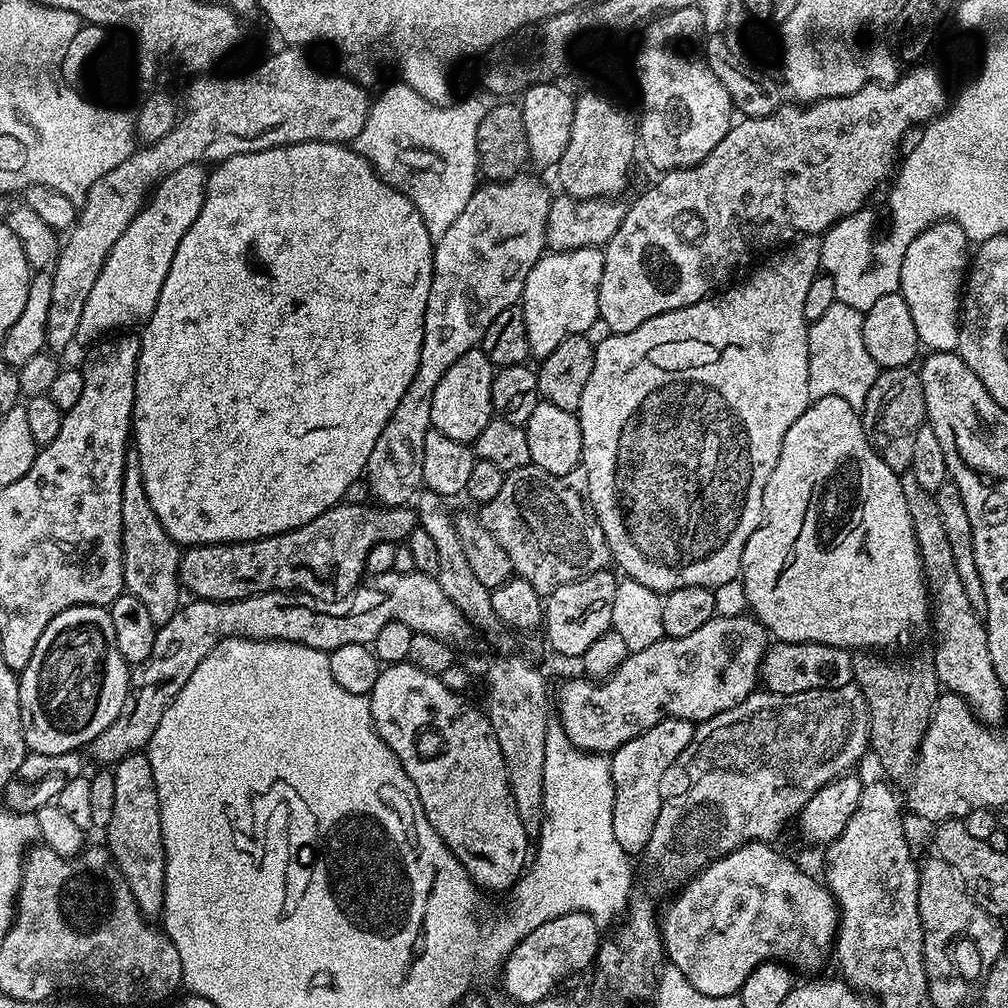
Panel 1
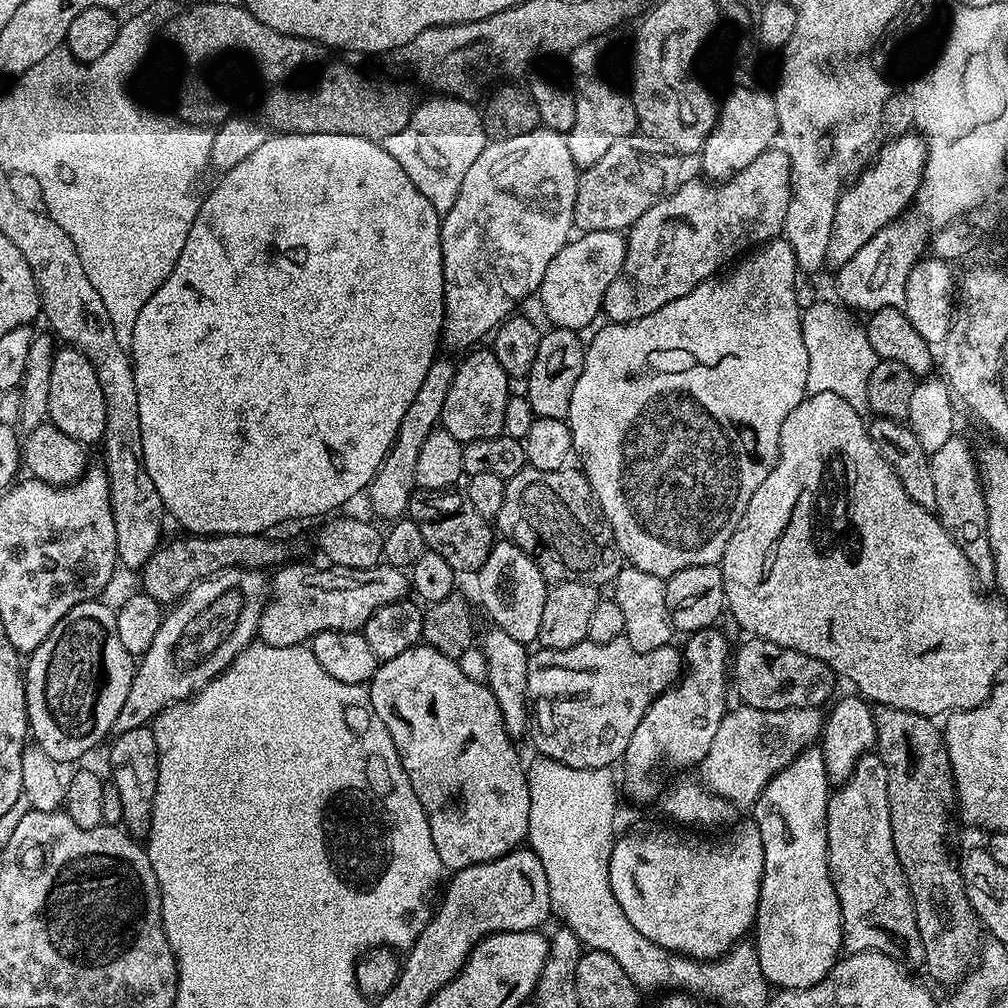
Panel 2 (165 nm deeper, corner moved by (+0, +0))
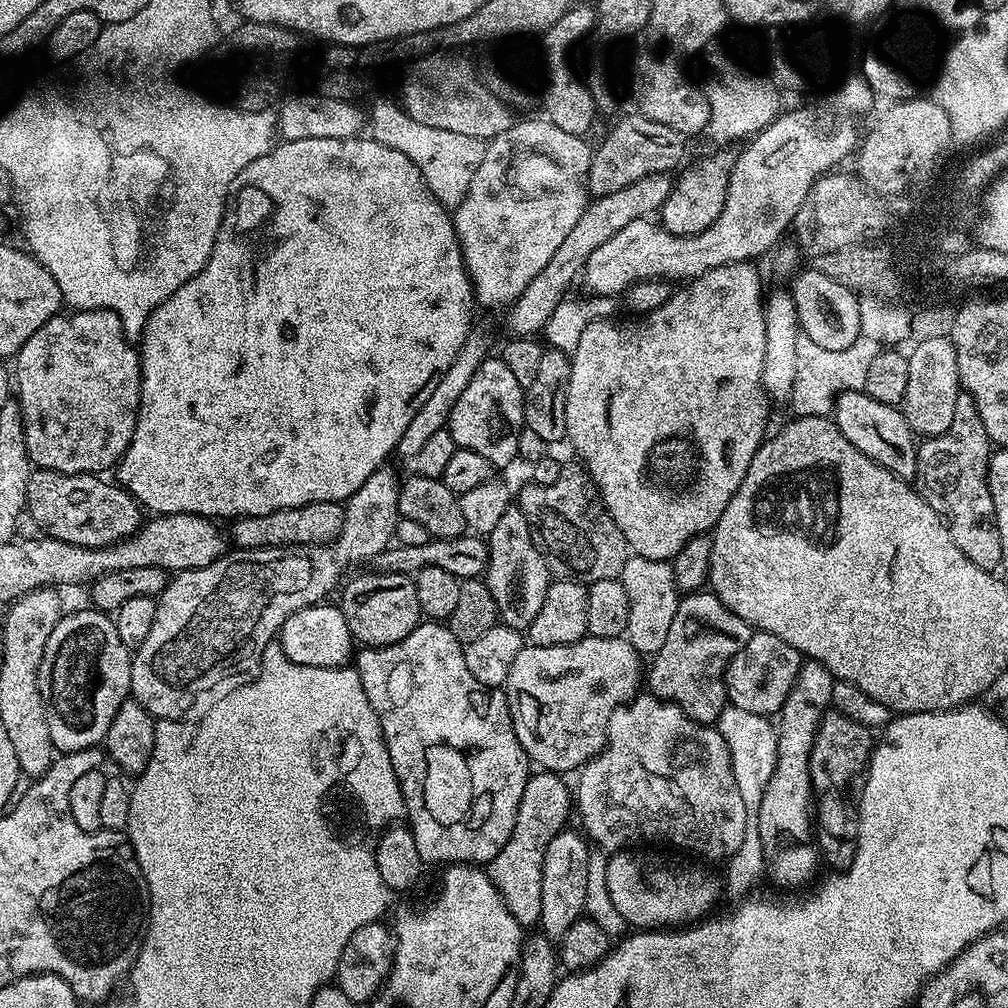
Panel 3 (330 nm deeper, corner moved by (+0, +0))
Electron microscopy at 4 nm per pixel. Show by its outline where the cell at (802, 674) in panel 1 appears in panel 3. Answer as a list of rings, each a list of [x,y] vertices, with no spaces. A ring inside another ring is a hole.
[[[753,631],[750,642],[746,642],[746,646],[742,646],[742,650],[728,660],[728,669],[724,672],[727,703],[738,706],[738,710],[750,710],[750,714],[775,717],[786,702],[786,694],[790,694],[790,686],[794,686],[801,663],[800,652],[794,650],[790,642],[774,638],[774,634]]]

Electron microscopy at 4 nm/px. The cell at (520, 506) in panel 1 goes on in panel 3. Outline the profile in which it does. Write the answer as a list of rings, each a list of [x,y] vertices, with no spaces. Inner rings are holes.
[[[561,471],[558,482],[553,484],[538,484],[528,482],[521,492],[518,492],[518,507],[526,516],[526,522],[530,526],[530,538],[534,546],[542,554],[549,573],[561,580],[578,580],[585,585],[594,583],[595,580],[617,579],[622,566],[628,560],[630,549],[622,530],[610,518],[608,509],[604,507],[604,501],[592,483],[587,471],[580,472]]]

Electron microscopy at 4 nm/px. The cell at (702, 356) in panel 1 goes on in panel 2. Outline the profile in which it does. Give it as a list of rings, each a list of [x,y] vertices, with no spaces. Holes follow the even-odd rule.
[[[773,238],[745,255],[728,271],[713,276],[711,280],[703,280],[694,286],[694,290],[690,290],[690,294],[682,294],[682,298],[674,298],[674,302],[666,302],[662,310],[654,310],[654,314],[646,314],[646,318],[638,318],[629,324],[610,322],[598,330],[598,334],[587,341],[582,374],[578,374],[574,394],[570,394],[567,421],[568,429],[572,431],[572,451],[578,460],[580,456],[579,467],[588,477],[604,517],[608,519],[621,557],[631,567],[646,570],[646,574],[669,578],[687,567],[719,565],[724,557],[726,542],[730,542],[730,534],[738,530],[738,522],[742,522],[742,514],[746,514],[746,506],[750,506],[754,490],[766,482],[766,474],[774,470],[776,459],[780,457],[780,431],[782,422],[786,422],[786,414],[801,404],[808,392],[808,359],[800,325],[802,304],[796,301],[798,269],[794,250],[787,240]]]

